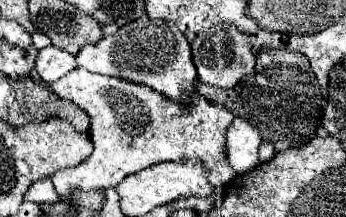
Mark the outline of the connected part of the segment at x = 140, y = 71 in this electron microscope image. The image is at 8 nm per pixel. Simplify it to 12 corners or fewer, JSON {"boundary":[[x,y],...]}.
{"boundary":[[140,17],[70,55],[38,53],[46,83],[70,69],[148,85],[190,105],[196,67],[174,23]]}

